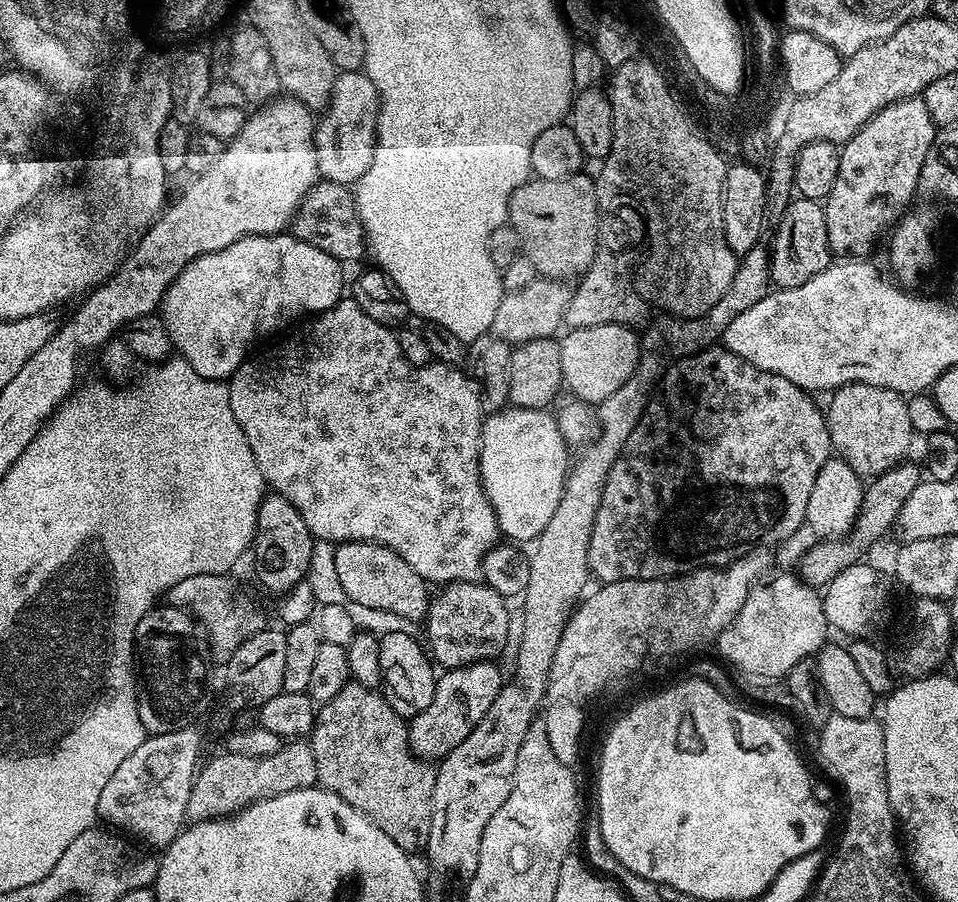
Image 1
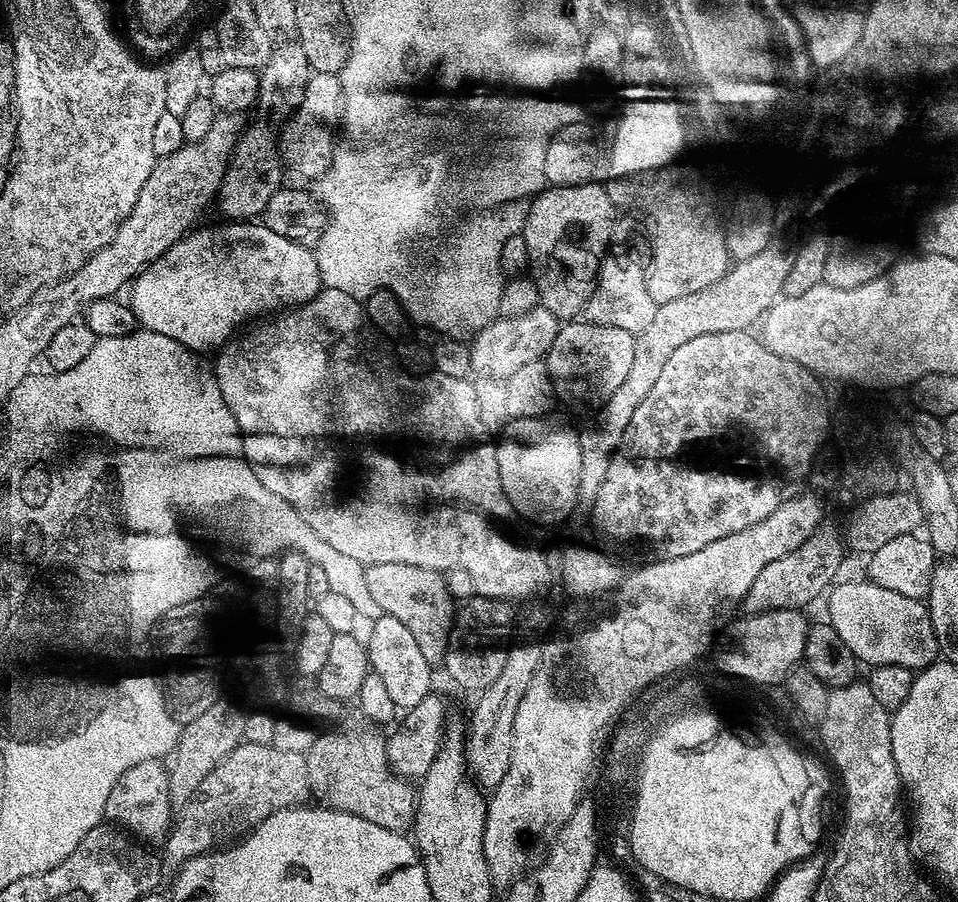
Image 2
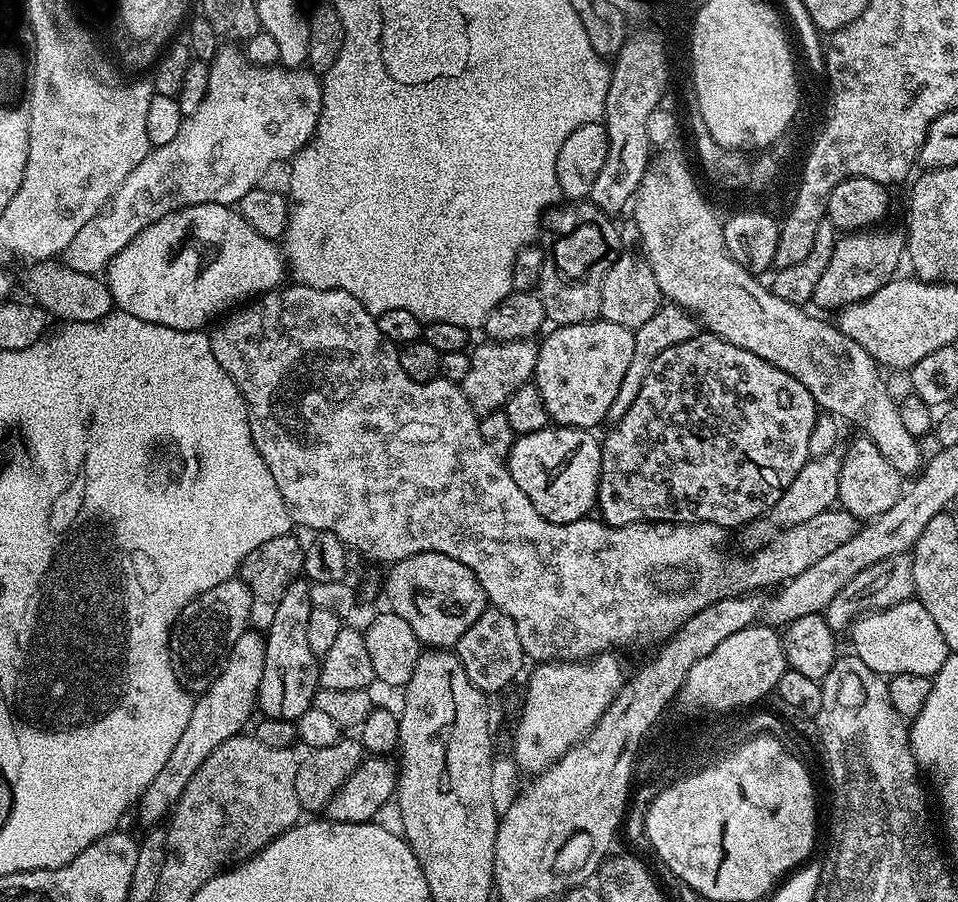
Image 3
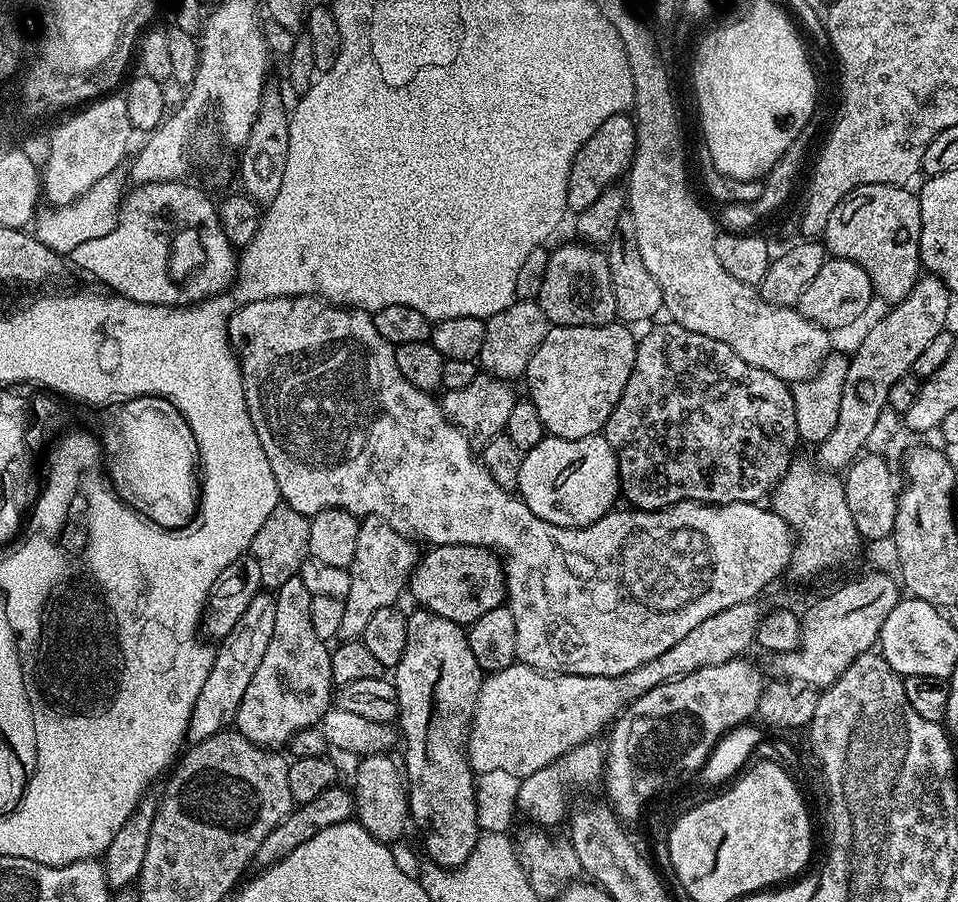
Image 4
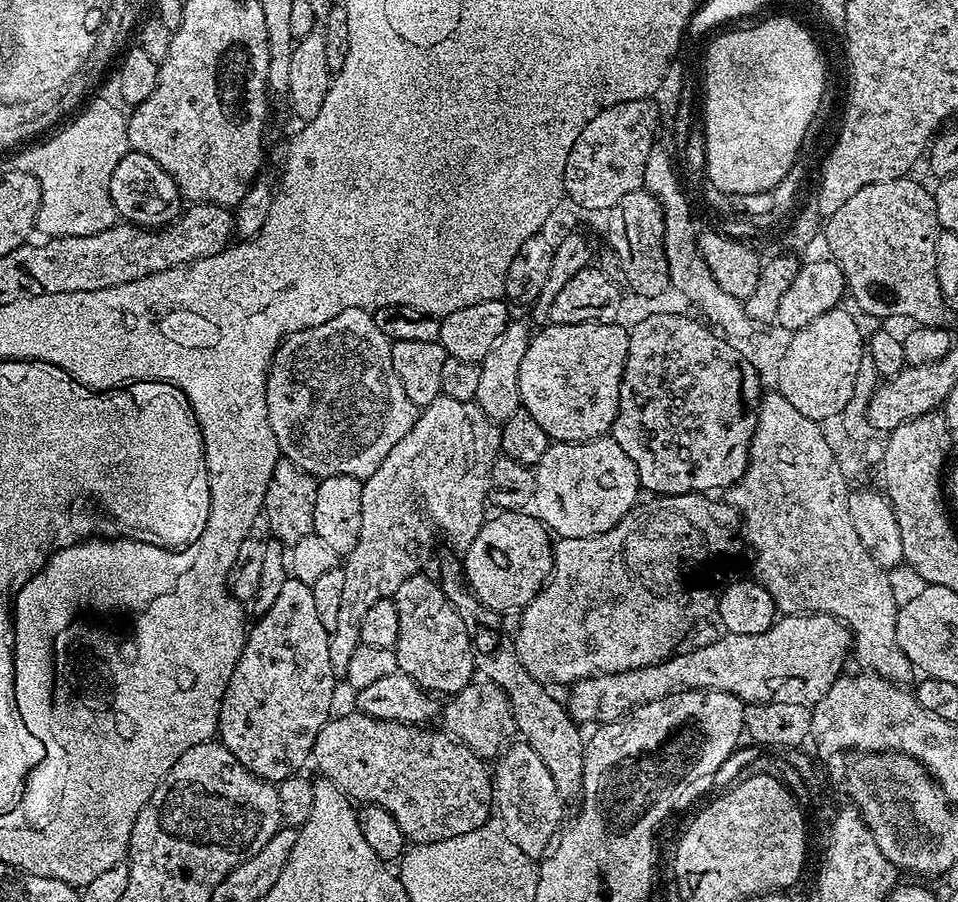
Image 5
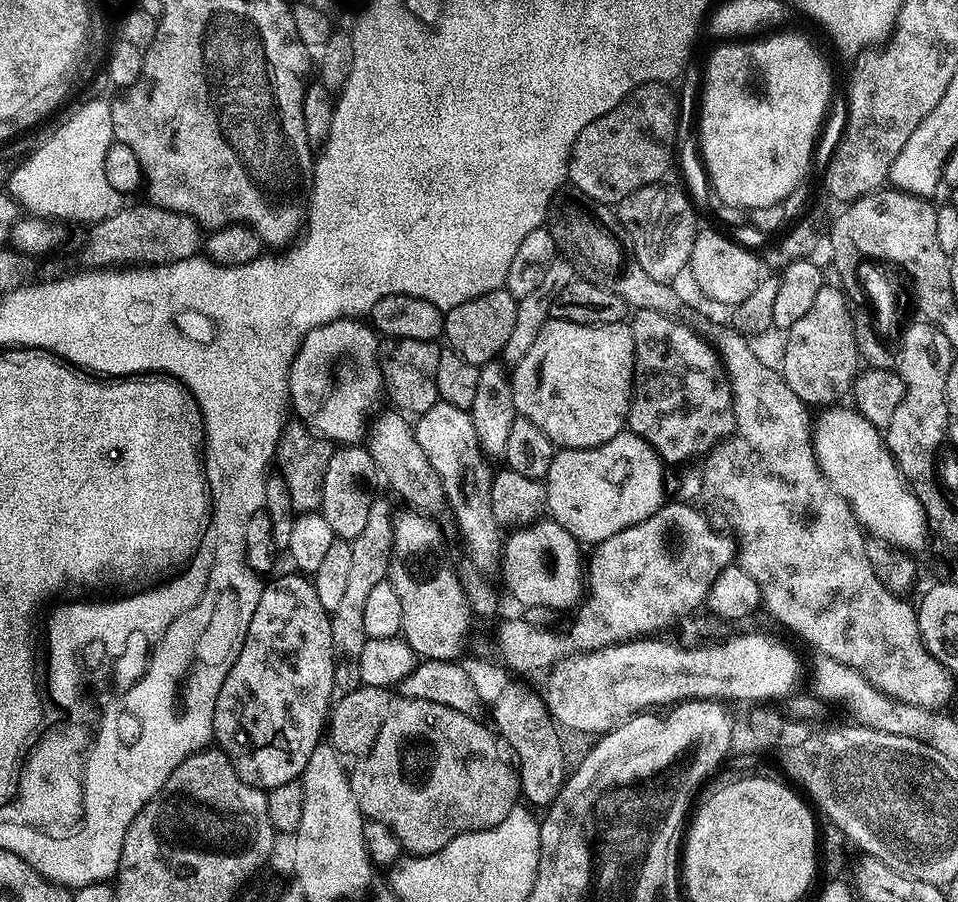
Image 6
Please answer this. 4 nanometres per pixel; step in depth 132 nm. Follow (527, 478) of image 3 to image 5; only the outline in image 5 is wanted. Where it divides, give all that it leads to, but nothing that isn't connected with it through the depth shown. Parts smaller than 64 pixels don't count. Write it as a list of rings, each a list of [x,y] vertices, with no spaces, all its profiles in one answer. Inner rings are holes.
[[[611,438],[586,440],[582,444],[549,443],[546,454],[542,454],[540,461],[534,465],[534,471],[535,515],[539,516],[549,533],[560,538],[598,538],[606,530],[618,526],[618,522],[622,522],[624,515],[636,507],[642,496],[638,470],[634,462],[630,462],[630,454],[626,454],[626,450],[622,450],[622,446],[618,446],[618,442]]]

